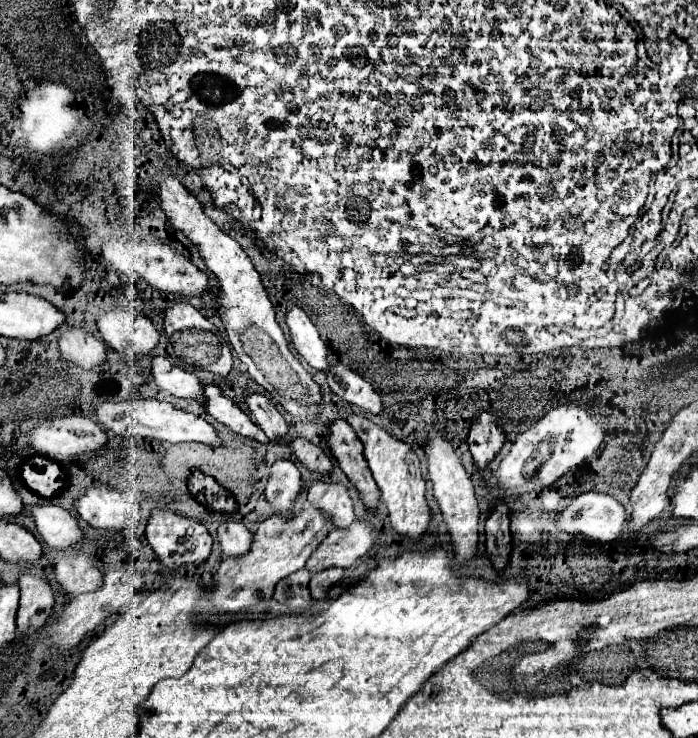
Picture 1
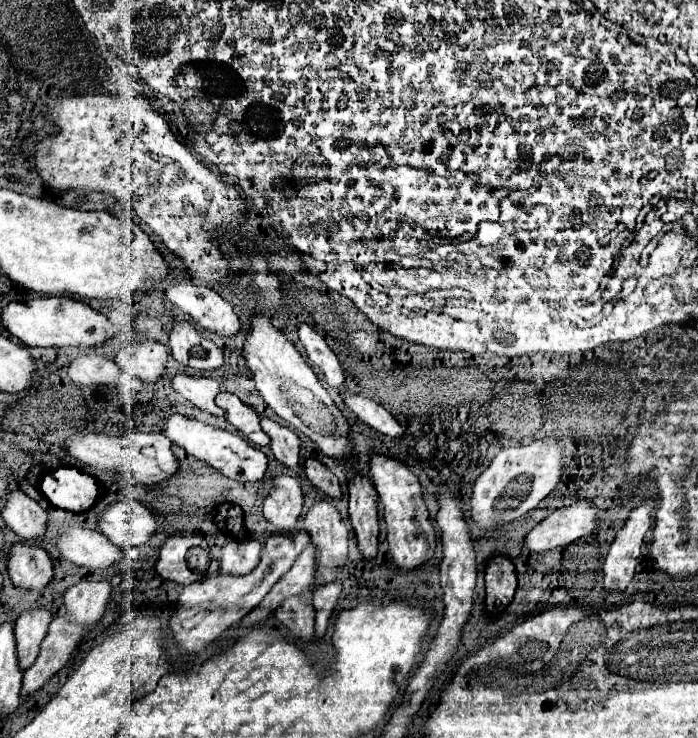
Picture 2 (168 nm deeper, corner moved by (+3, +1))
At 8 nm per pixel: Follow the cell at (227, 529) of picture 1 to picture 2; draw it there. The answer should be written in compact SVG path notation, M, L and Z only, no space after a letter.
M253 538L245 540L245 542L227 540L227 544L223 546L221 572L245 576L253 568L257 568L259 556L261 556L261 546L257 540L253 540Z

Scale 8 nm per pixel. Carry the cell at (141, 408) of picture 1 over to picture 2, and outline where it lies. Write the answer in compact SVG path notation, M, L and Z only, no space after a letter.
M175 414L175 416L167 418L165 422L161 422L161 432L167 438L171 438L171 442L175 442L183 450L187 450L191 456L203 460L205 464L209 464L211 468L221 472L225 478L231 478L237 482L259 482L265 478L267 462L269 462L267 456L259 448L255 448L247 440L243 440L239 434L215 428L215 426L207 426L199 420L185 418L181 414Z

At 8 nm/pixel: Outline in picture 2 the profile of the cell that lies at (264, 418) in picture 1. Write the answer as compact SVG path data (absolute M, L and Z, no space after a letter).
M263 418L261 426L271 438L271 450L275 454L275 458L283 466L293 470L297 476L305 478L305 472L303 472L303 466L301 466L301 454L299 454L301 452L301 440L295 434L295 430L281 426L281 424L277 424L269 418Z

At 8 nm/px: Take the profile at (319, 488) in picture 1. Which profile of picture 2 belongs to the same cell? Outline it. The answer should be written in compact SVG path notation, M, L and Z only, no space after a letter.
M317 500L303 520L303 530L307 530L311 544L315 546L317 570L313 586L339 580L341 568L347 562L347 522L341 520L331 502Z

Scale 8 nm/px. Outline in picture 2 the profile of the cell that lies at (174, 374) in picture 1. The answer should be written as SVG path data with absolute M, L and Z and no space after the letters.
M175 372L171 376L171 382L173 382L173 388L179 394L183 394L183 398L193 406L207 410L219 418L225 416L225 412L215 404L215 396L223 390L221 382L213 378L203 378L203 376L189 376L183 372Z

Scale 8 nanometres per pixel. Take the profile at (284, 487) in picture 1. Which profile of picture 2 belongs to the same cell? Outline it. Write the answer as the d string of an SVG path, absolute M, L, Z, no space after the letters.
M277 476L273 480L273 488L263 504L263 516L279 530L291 532L301 516L303 494L297 478L293 476Z

